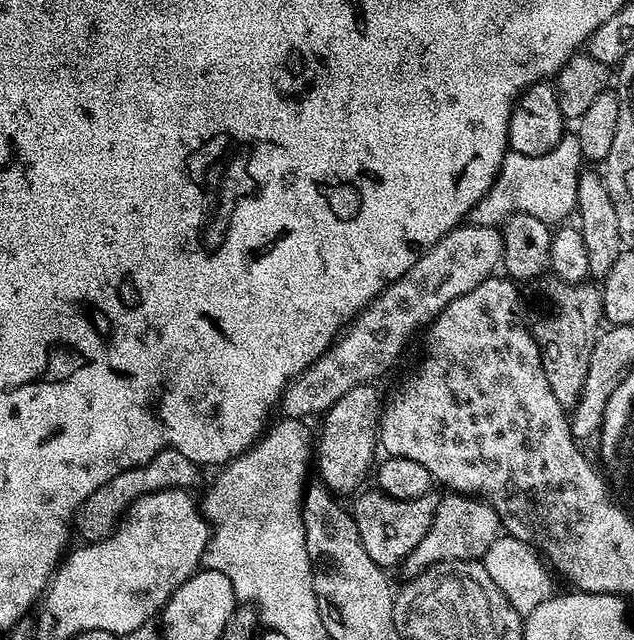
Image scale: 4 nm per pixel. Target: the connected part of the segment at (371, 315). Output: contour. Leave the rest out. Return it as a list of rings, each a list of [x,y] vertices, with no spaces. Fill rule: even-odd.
[[[462,223],[457,228],[443,235],[430,248],[421,254],[421,258],[411,266],[397,281],[391,282],[382,293],[375,298],[370,305],[361,310],[338,336],[337,340],[330,345],[323,355],[315,359],[297,377],[294,377],[285,392],[281,394],[279,409],[285,417],[295,417],[298,419],[310,419],[316,415],[323,415],[351,387],[359,387],[376,382],[376,377],[381,377],[397,361],[397,356],[401,353],[401,348],[408,341],[409,336],[417,328],[428,326],[432,323],[443,309],[446,309],[459,295],[467,295],[467,291],[475,291],[479,283],[483,283],[488,277],[494,276],[502,264],[503,239],[501,229],[491,226],[477,226],[470,223]]]

